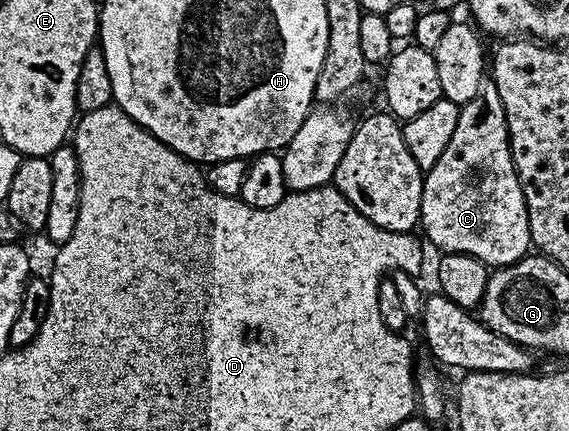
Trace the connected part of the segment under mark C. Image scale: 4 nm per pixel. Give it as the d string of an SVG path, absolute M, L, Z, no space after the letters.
M488 92L483 95L477 102L472 102L469 106L464 107L458 113L455 120L455 128L451 132L451 140L447 144L447 148L443 152L443 156L439 156L439 160L435 160L435 164L428 167L425 175L425 187L423 188L423 208L421 209L420 233L423 235L423 242L430 250L433 249L437 256L452 256L455 258L470 258L484 266L490 272L504 272L506 270L514 270L519 264L530 261L533 249L533 229L529 223L529 197L525 191L523 184L523 176L519 168L519 160L517 159L517 145L515 144L515 136L511 132L511 124L507 116L507 108L503 104L500 93Z

